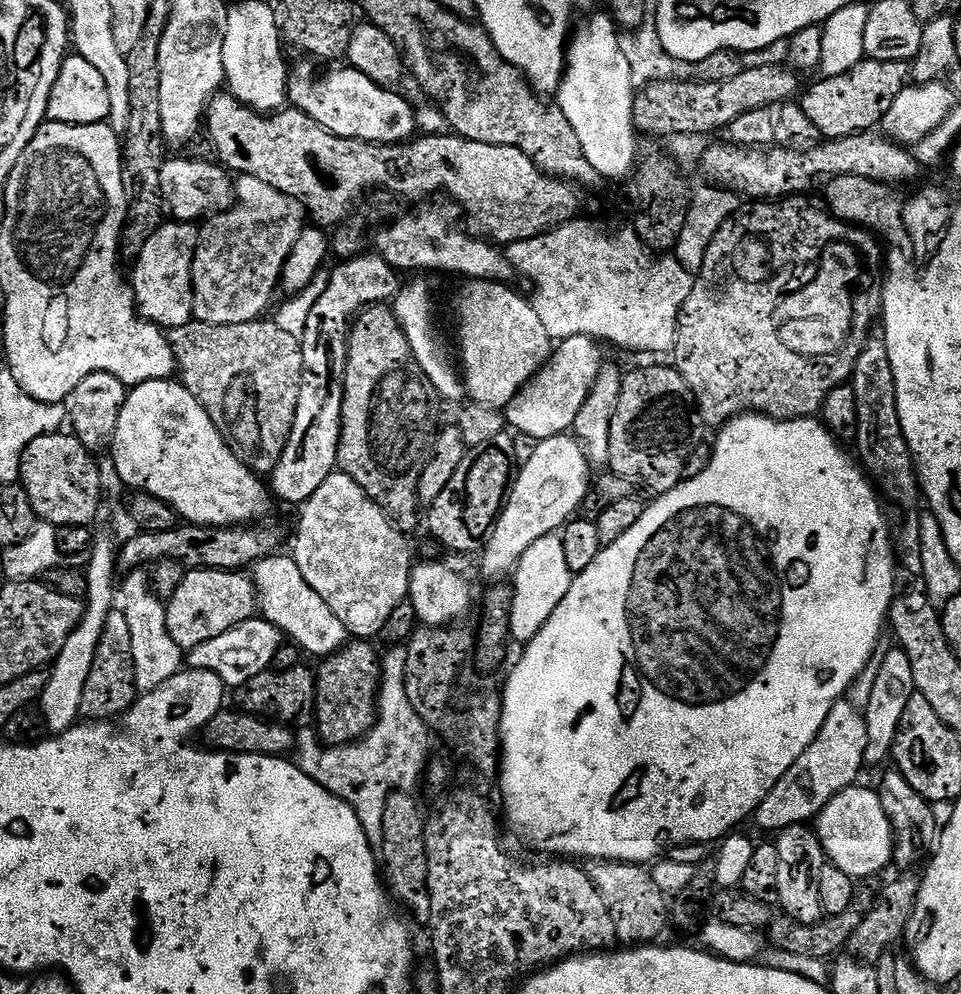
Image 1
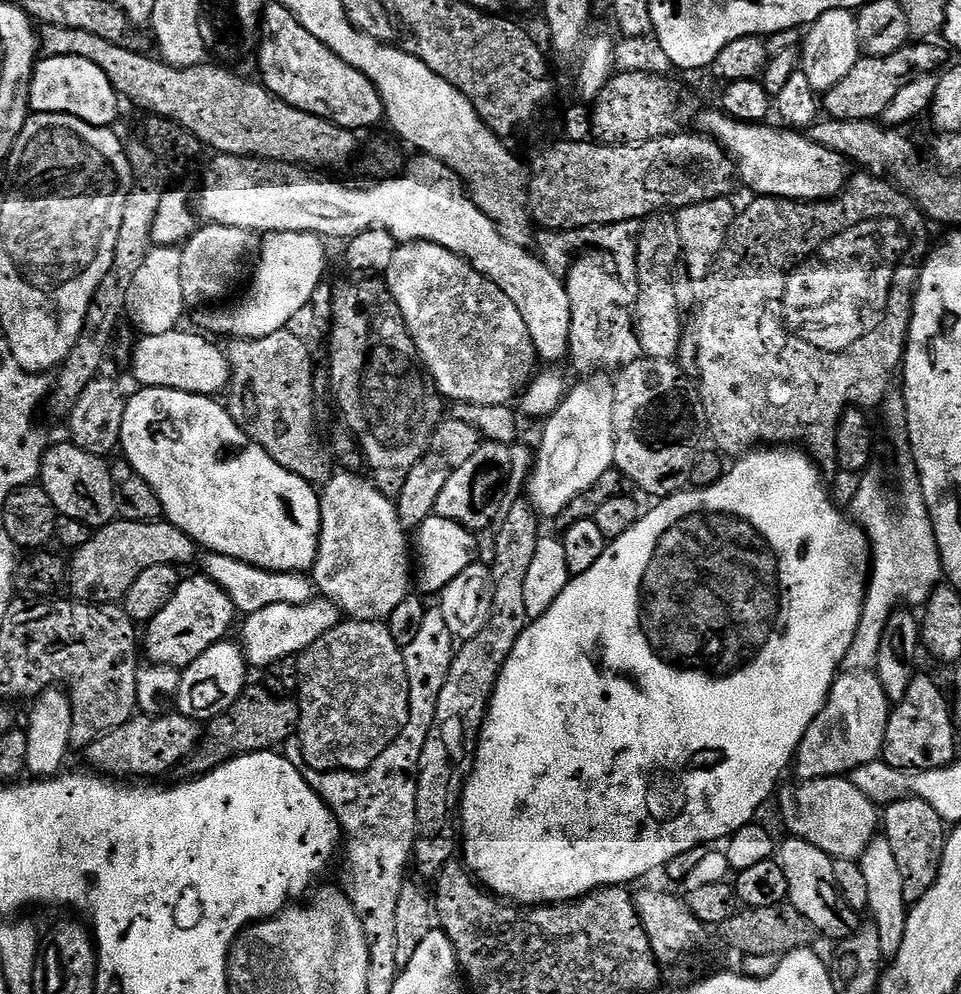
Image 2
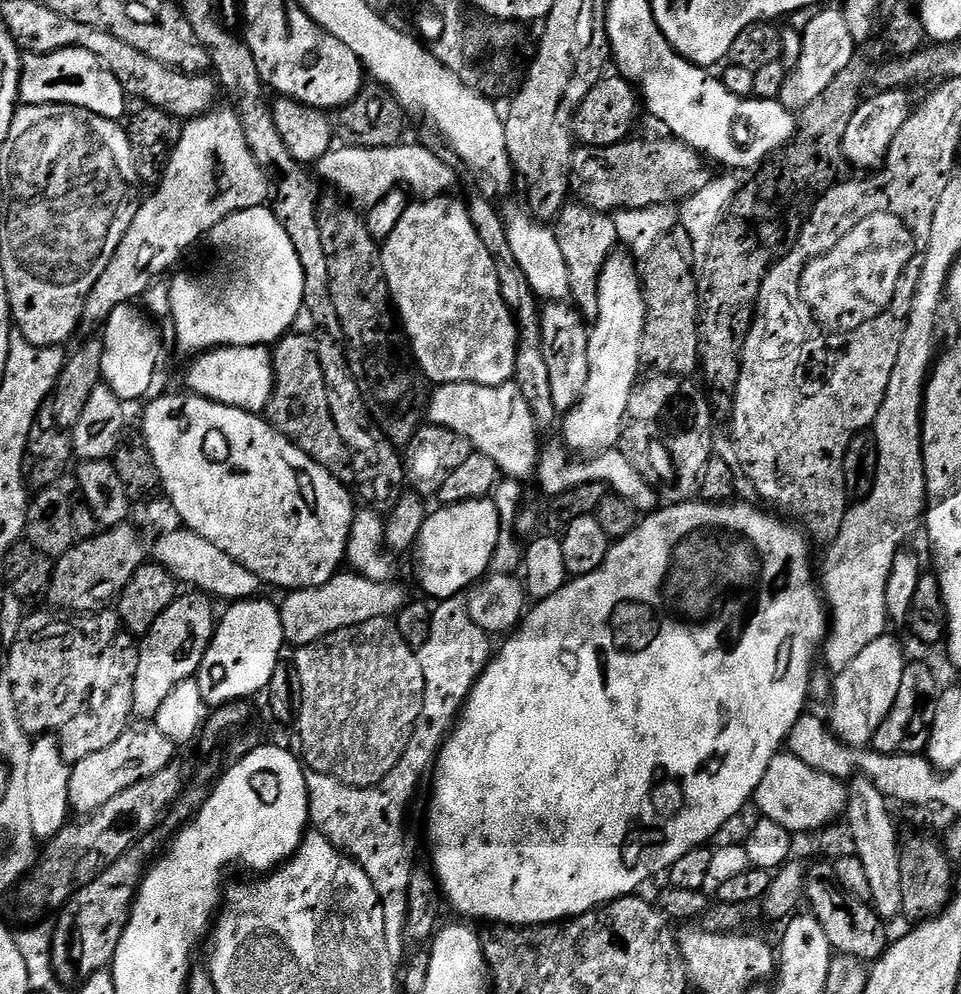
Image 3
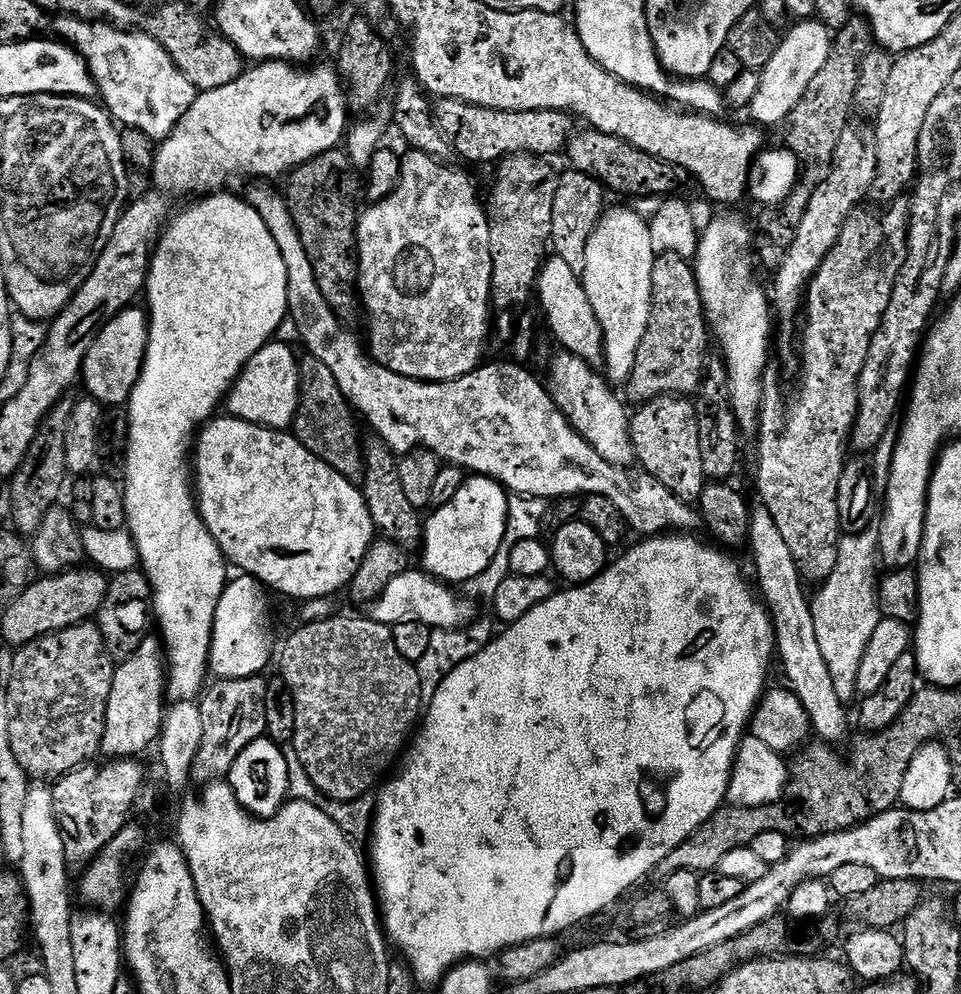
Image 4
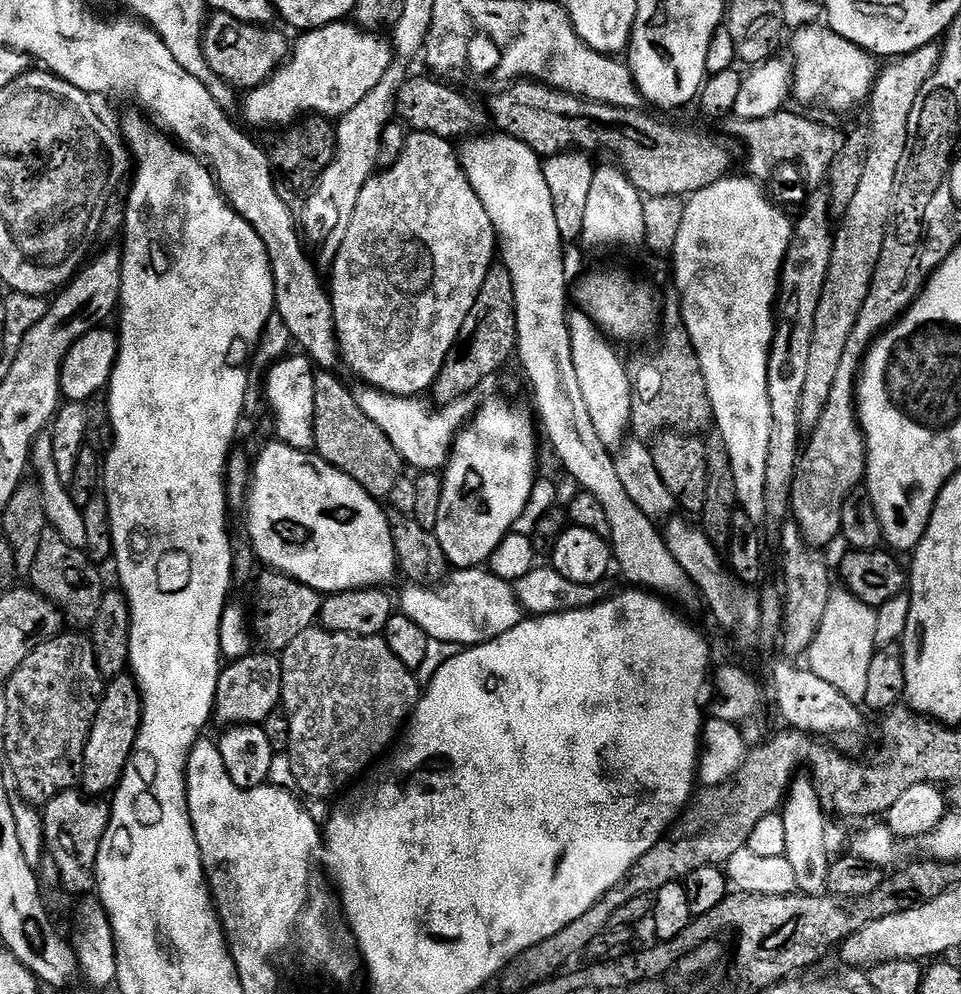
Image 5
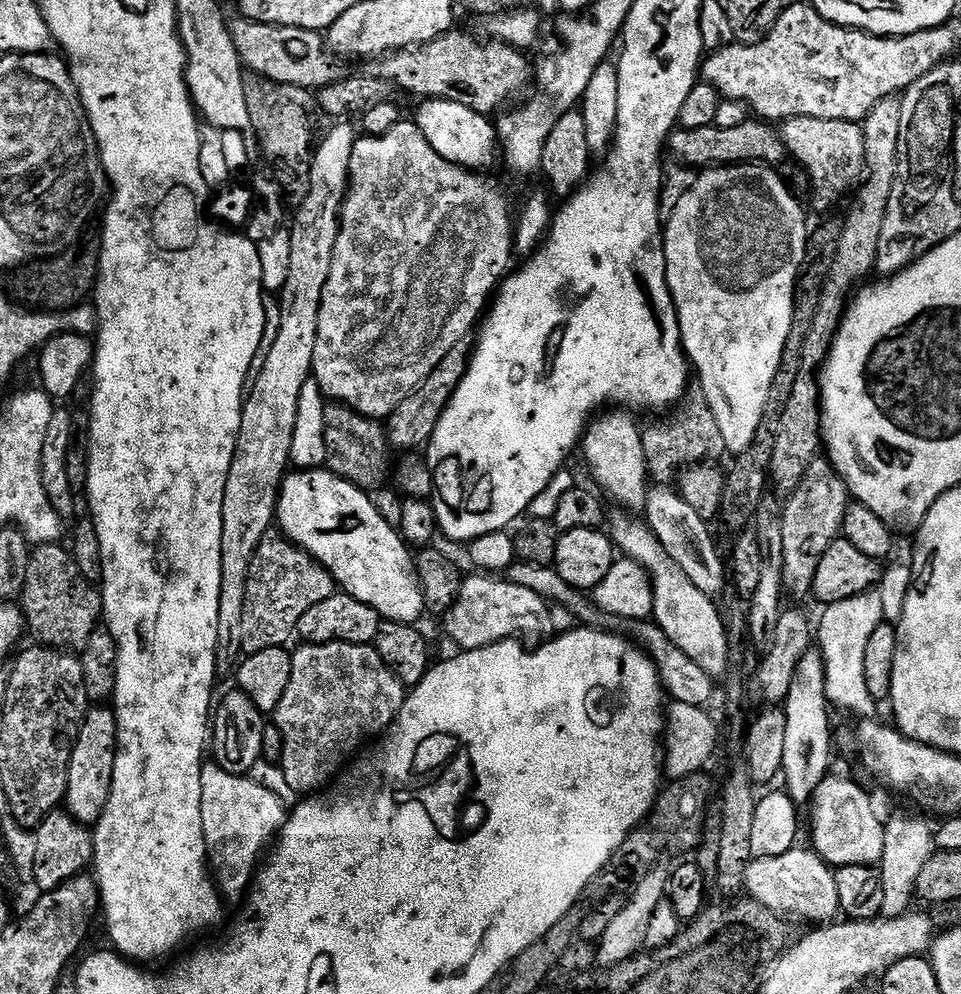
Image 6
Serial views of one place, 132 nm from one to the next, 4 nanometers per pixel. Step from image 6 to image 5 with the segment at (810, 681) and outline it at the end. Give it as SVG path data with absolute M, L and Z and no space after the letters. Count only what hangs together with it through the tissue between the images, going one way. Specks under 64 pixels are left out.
M800 774L793 779L782 805L782 815L786 826L786 848L783 856L792 868L796 890L803 895L821 895L827 889L832 861L831 854L828 854L829 817L820 804L811 775Z

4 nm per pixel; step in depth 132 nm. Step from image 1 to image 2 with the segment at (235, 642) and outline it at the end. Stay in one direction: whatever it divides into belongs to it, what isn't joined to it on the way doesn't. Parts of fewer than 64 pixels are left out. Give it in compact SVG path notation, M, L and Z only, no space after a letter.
M313 598L307 604L266 606L251 613L245 620L248 621L244 624L243 643L250 653L251 663L276 666L283 660L303 654L310 645L318 642L318 638L322 638L322 634L329 632L335 624L341 623L342 609L328 598Z

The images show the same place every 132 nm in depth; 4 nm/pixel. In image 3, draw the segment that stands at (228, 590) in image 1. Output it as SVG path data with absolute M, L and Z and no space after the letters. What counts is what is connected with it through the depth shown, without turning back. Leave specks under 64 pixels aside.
M204 594L177 595L154 626L138 644L136 673L134 674L133 713L140 718L155 718L162 702L170 692L183 680L195 677L200 670L200 663L212 641L214 616L212 620L213 601Z

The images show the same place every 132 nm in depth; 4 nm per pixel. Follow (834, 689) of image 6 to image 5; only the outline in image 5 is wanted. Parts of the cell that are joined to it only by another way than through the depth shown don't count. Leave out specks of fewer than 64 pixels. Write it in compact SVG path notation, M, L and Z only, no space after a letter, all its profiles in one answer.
M847 590L833 591L830 603L826 605L826 618L822 618L822 626L818 626L818 638L814 638L806 653L808 671L830 682L834 690L846 694L846 698L857 706L863 705L866 698L870 662L878 647L874 638L877 626L875 608L866 606L866 602L854 598Z

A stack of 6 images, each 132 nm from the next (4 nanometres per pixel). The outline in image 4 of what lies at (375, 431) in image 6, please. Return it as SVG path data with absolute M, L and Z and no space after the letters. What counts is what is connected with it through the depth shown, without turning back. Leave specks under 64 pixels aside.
M304 356L298 362L300 410L292 424L294 435L301 444L316 453L317 457L326 460L336 472L349 478L357 477L363 473L363 460L360 430L356 428L354 410L338 388L333 371L316 356Z

